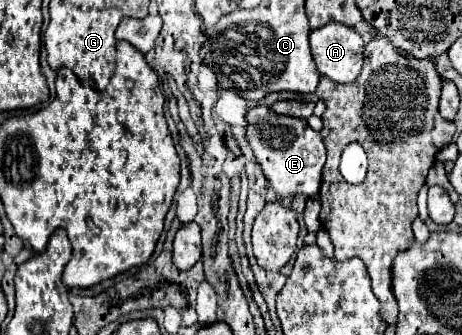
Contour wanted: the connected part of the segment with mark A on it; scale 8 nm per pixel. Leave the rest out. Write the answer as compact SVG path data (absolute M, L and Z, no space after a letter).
M341 23L313 29L309 35L309 47L321 75L337 83L353 83L359 77L365 43L355 29Z

